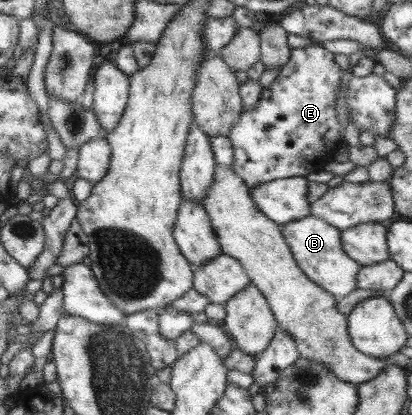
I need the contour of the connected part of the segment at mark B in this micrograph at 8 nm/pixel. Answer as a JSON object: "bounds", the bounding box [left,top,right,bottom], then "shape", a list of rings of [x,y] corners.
{"bounds":[280,214,361,298],"shape":[[[311,214],[306,218],[280,225],[280,228],[298,267],[305,271],[312,282],[336,298],[346,296],[358,288],[356,274],[361,265],[349,258],[342,249],[341,231],[338,228]]]}

